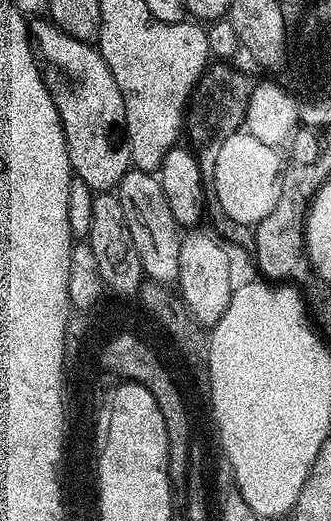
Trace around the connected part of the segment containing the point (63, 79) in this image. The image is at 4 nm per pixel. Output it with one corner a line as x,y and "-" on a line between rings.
43,18
35,24
33,21
29,29
32,47
40,61
42,81
46,84
48,94
52,94
52,102
60,114
73,175
84,181
95,194
117,189
118,183
122,181
124,174
130,171
132,165
130,147
126,141
124,98
120,94
120,86
116,86
116,78
112,78
112,70
108,70
108,62
104,62
101,52
93,43
72,38
49,19

